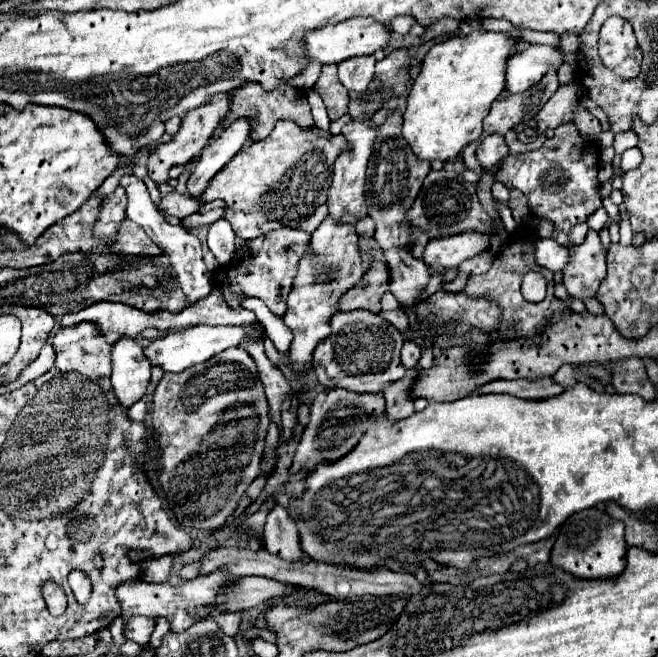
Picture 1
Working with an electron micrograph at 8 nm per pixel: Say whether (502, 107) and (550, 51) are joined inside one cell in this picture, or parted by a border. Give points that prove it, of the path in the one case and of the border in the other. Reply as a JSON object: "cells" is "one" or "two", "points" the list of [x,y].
{"cells":"two","points":[[506,91],[510,93],[526,92],[529,88],[539,84],[550,69],[557,71]]}

